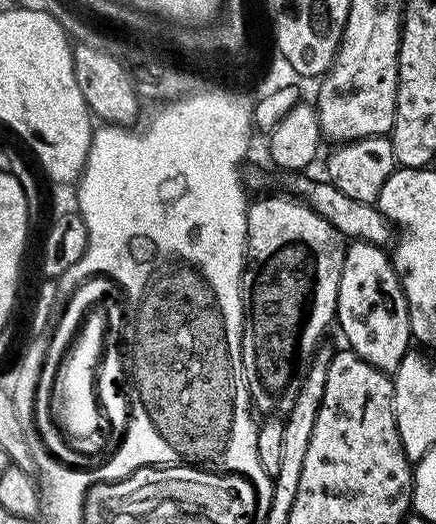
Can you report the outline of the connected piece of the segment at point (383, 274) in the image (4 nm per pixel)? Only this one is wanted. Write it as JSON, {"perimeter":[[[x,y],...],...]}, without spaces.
{"perimeter":[[[357,240],[347,247],[338,285],[336,322],[349,349],[378,370],[392,374],[409,353],[413,334],[402,284],[393,261],[381,250],[375,243]]]}

